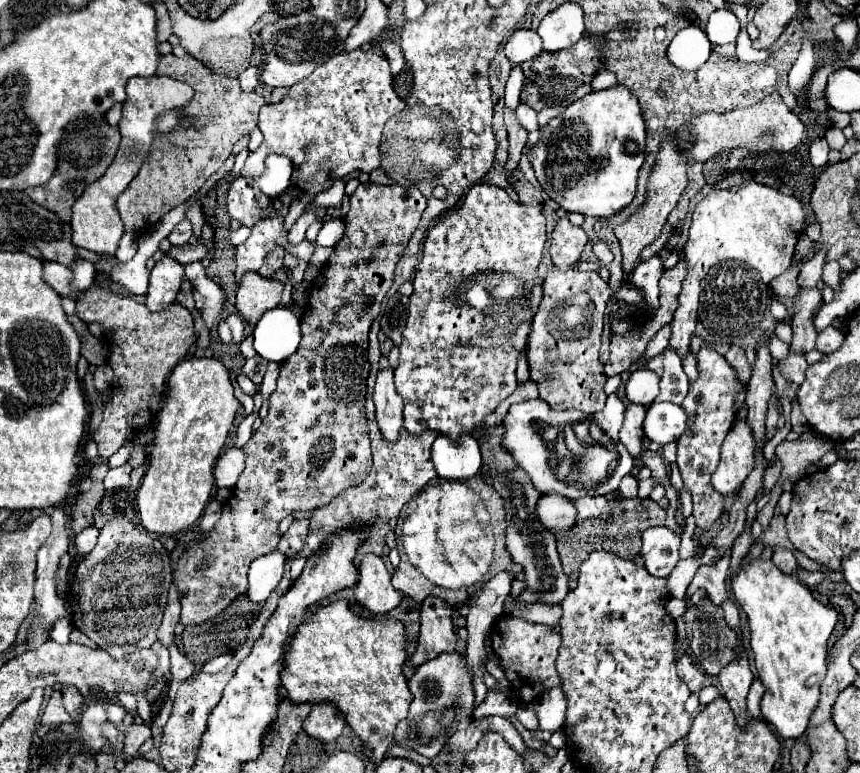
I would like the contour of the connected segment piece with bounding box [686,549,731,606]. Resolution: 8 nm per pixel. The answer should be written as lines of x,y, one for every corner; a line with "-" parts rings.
728,549
715,566
702,565
697,570
687,588
686,600
689,600
699,588
704,588
712,602
718,606
721,606
728,599
727,575
730,566
730,551
731,549

